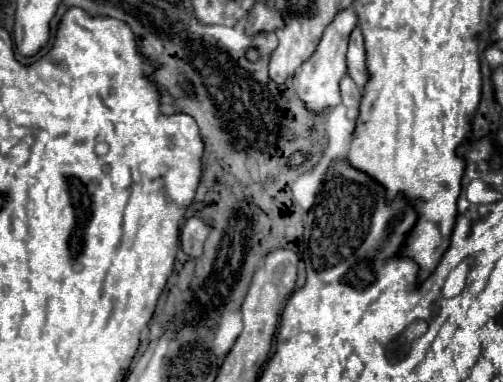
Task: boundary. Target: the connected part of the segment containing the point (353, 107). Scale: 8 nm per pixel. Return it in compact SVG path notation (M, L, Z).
M344 76L344 78L342 78L340 90L342 90L342 104L348 108L348 118L350 118L350 120L356 120L358 108L360 108L362 90L354 84L354 80L352 80L350 76Z

